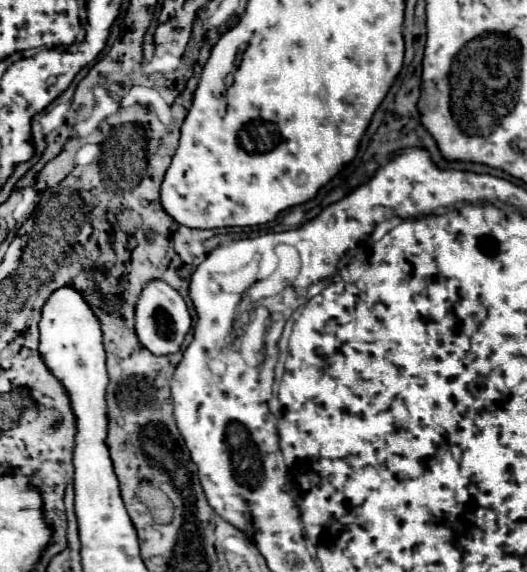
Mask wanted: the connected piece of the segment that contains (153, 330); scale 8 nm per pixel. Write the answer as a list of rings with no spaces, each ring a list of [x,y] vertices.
[[[153,279],[141,291],[141,297],[135,307],[135,331],[143,347],[147,347],[153,355],[169,355],[179,351],[187,331],[192,328],[192,318],[187,311],[183,297],[169,287],[165,281]]]

